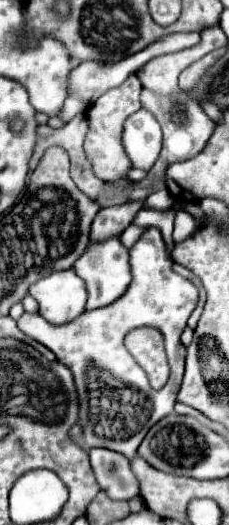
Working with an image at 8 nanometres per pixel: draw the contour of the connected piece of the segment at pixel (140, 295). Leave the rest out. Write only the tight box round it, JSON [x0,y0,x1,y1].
[19,226,197,458]

